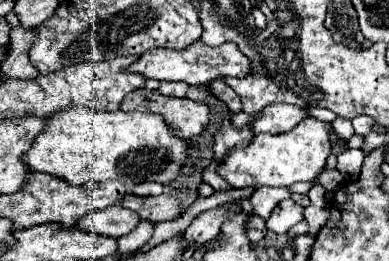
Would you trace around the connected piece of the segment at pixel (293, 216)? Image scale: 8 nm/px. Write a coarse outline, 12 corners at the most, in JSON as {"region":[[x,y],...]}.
{"region":[[292,199],[280,201],[266,227],[288,233],[304,221],[304,207]]}

